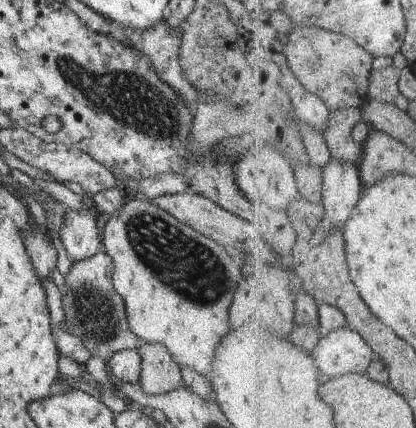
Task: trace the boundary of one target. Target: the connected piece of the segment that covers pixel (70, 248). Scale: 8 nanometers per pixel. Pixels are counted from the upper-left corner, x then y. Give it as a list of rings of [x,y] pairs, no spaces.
[[[94,208],[68,209],[63,212],[59,240],[70,261],[88,258],[98,252],[98,230]]]

